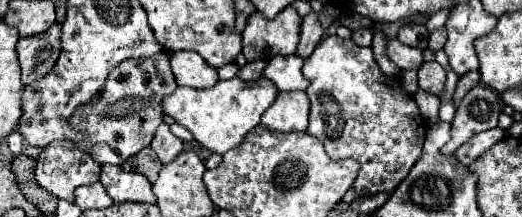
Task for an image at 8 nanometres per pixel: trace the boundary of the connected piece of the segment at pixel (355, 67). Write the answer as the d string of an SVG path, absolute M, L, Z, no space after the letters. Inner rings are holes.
M327 35L321 39L321 43L311 53L311 57L305 59L303 75L311 81L309 89L307 89L307 95L311 101L307 133L317 137L323 143L329 157L333 157L335 161L355 159L359 163L359 175L357 175L353 187L345 193L343 201L355 201L363 193L367 193L369 197L379 195L379 193L391 195L395 191L395 187L407 177L409 169L413 167L413 161L417 161L423 151L427 123L425 123L415 99L403 91L399 79L393 81L381 73L377 61L373 57L373 51L369 47L359 47L351 39L341 39L337 35ZM325 95L331 97L339 105L339 125L335 131L327 131L327 119L325 119L325 109L323 109Z

